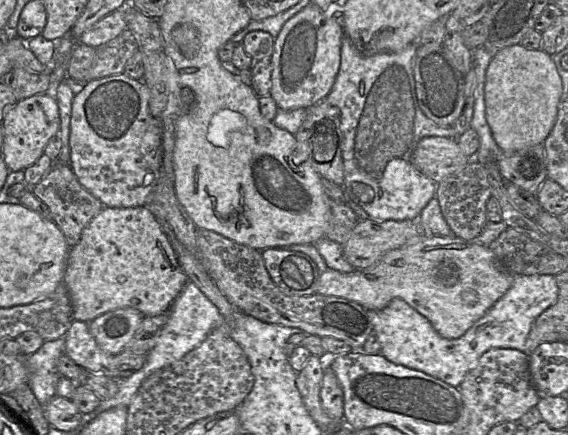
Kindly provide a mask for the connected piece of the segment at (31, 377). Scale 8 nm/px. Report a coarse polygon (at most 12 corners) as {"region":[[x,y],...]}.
{"region":[[65,337],[24,357],[28,385],[41,406],[56,395]]}

